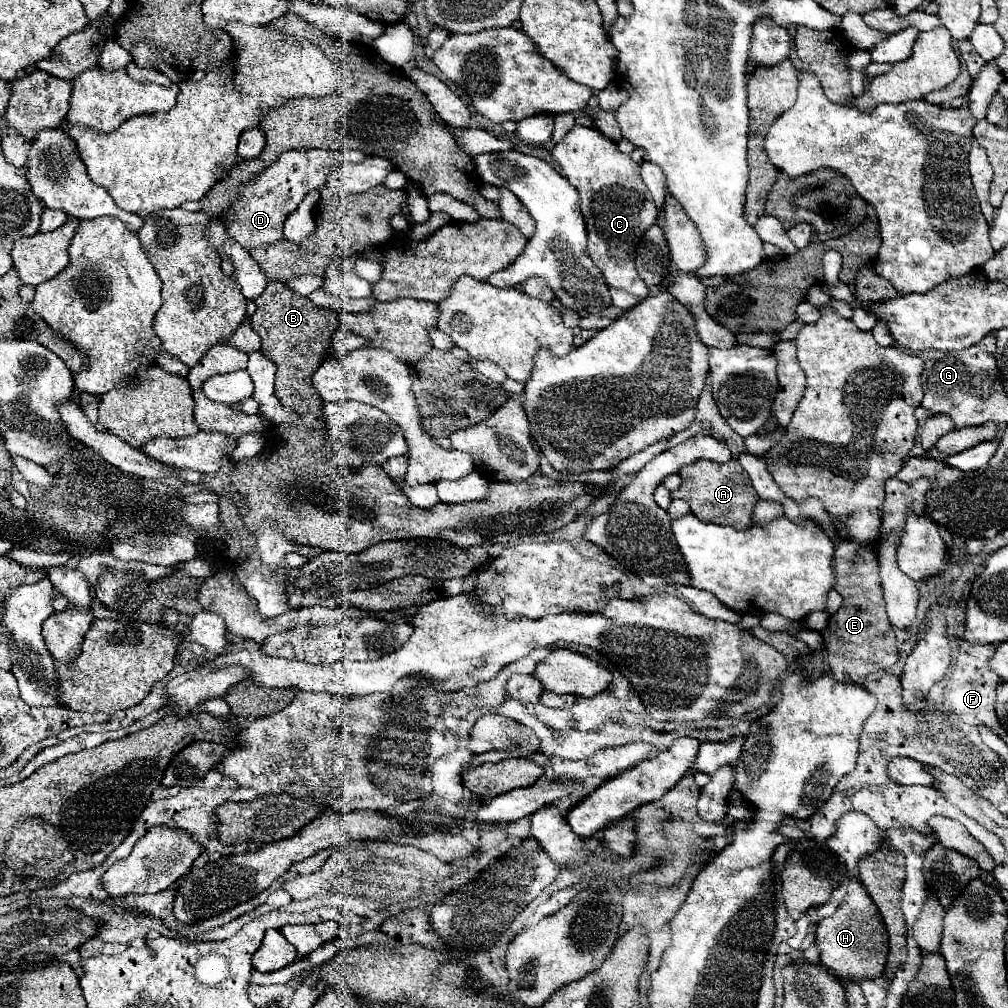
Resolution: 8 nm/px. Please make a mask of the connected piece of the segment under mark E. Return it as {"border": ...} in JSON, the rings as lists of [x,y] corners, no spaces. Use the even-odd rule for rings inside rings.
{"border":[[[843,539],[835,549],[835,573],[835,591],[843,597],[843,605],[835,615],[831,615],[829,625],[821,635],[833,677],[839,681],[859,683],[869,673],[893,667],[899,659],[895,633],[891,623],[887,623],[875,549],[871,545],[857,545],[855,541],[851,543]]]}

